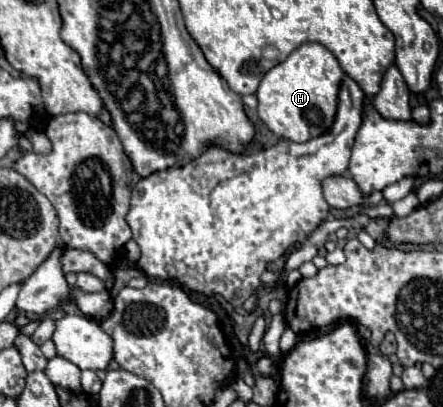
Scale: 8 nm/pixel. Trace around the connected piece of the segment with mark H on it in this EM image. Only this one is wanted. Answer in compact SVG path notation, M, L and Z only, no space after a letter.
M309 42L289 54L289 58L271 68L257 90L259 118L279 138L291 142L307 142L331 130L337 114L339 88L345 74L337 58L321 44Z

